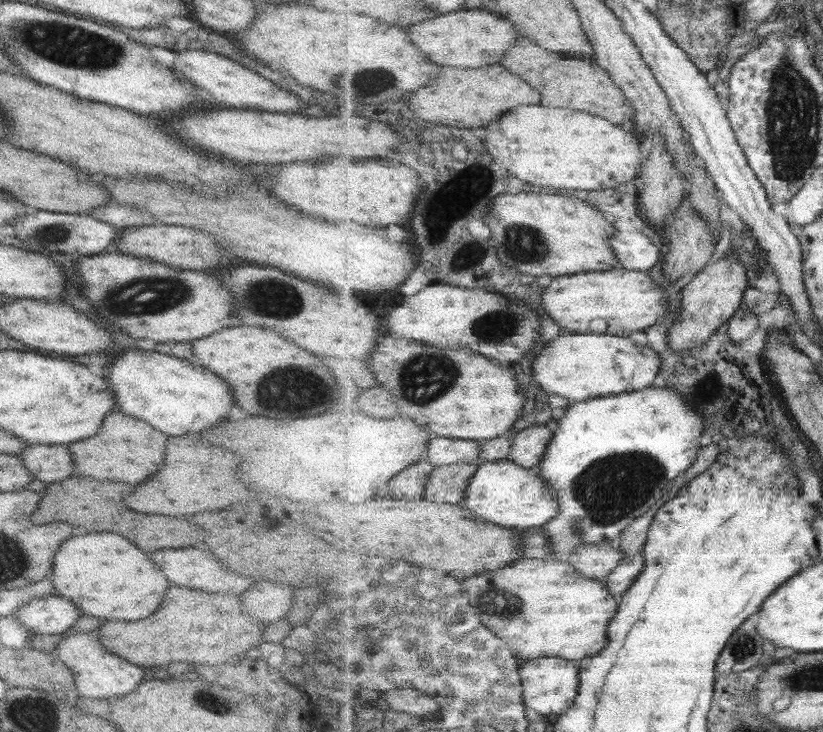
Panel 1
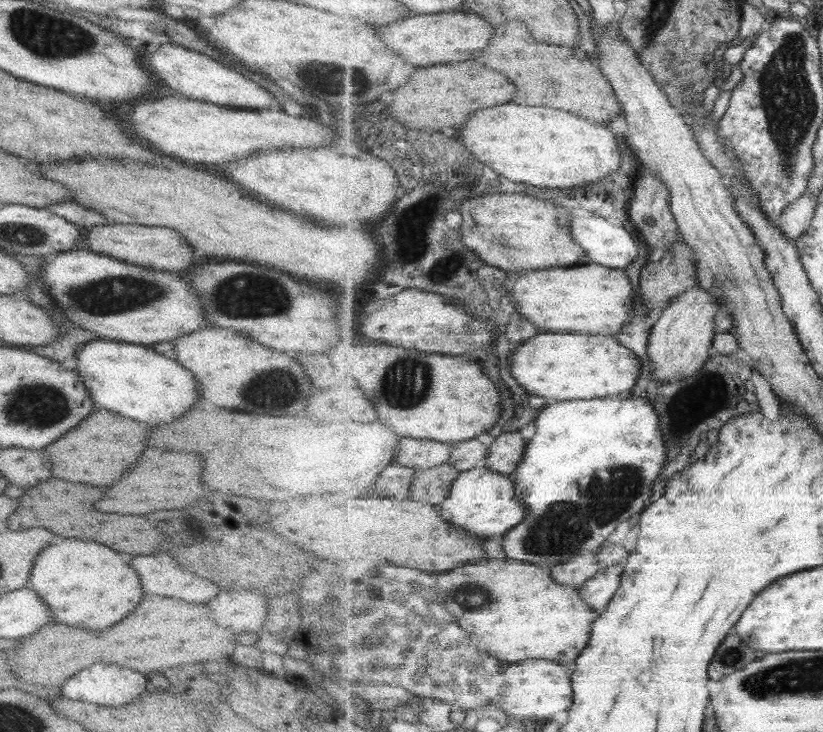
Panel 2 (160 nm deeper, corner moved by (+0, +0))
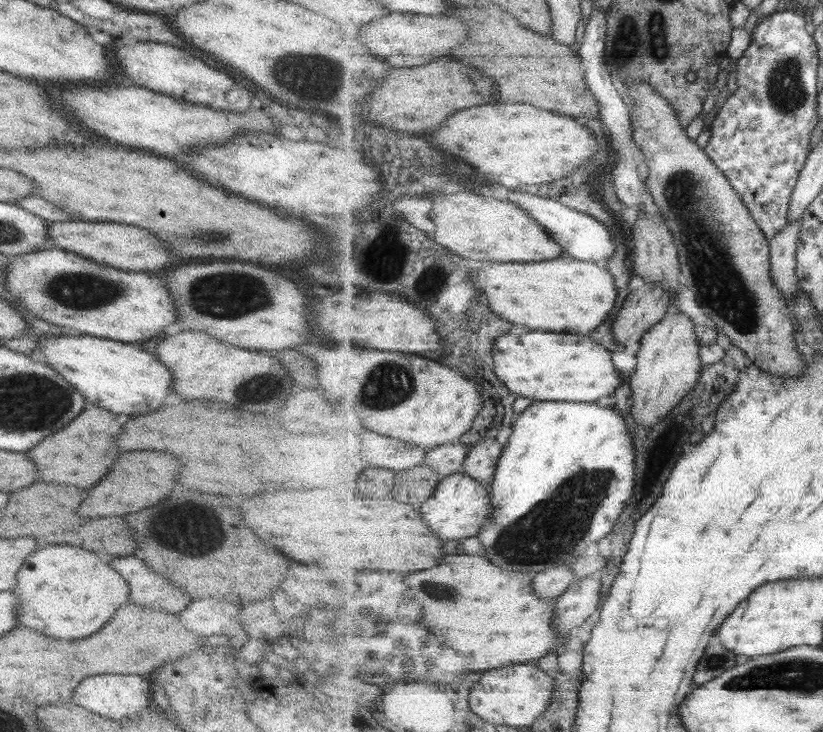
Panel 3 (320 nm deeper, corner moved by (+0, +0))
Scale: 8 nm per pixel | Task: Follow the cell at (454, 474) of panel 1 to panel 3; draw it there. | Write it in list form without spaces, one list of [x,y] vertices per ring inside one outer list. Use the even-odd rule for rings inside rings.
[[[417,465],[409,470],[398,471],[396,474],[396,489],[399,490],[399,500],[407,504],[421,506],[436,493],[441,476],[430,466]]]

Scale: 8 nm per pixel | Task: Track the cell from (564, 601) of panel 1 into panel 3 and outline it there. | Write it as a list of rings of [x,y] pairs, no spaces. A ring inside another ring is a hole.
[[[445,555],[435,568],[423,570],[417,574],[405,576],[407,592],[421,608],[421,618],[429,624],[433,634],[445,636],[449,646],[459,656],[487,656],[489,660],[473,660],[471,672],[481,672],[491,669],[503,668],[509,665],[536,662],[539,658],[547,656],[548,652],[556,652],[552,648],[559,648],[566,638],[560,638],[552,623],[555,610],[554,600],[543,600],[534,591],[532,582],[534,577],[530,574],[503,570],[495,566],[483,555]]]

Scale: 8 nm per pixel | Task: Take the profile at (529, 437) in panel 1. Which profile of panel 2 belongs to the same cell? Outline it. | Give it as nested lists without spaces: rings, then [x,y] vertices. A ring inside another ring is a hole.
[[[517,431],[501,433],[495,439],[488,440],[488,455],[485,458],[486,467],[493,472],[513,475],[526,451],[527,439]]]

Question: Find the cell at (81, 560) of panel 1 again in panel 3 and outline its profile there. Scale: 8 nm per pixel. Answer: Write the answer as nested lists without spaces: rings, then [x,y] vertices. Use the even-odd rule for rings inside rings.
[[[45,546],[29,554],[15,572],[15,586],[11,591],[18,606],[14,608],[16,624],[61,641],[78,640],[97,632],[115,610],[128,602],[126,580],[109,568],[107,561],[97,560],[91,552],[73,546]]]

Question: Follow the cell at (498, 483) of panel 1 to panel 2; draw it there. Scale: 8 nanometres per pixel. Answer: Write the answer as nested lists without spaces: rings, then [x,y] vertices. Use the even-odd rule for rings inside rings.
[[[483,460],[475,468],[459,473],[452,482],[449,496],[439,505],[440,517],[448,524],[479,537],[504,536],[527,514],[526,506],[516,498],[514,474],[493,472]]]

